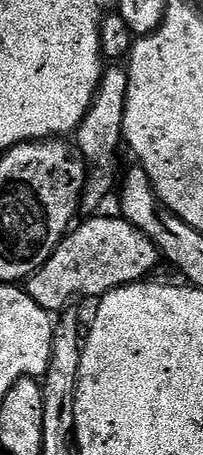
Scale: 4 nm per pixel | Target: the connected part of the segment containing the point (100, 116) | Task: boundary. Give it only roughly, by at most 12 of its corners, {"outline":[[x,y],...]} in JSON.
{"outline":[[105,68],[75,132],[88,169],[79,214],[93,218],[119,174],[125,68]]}

